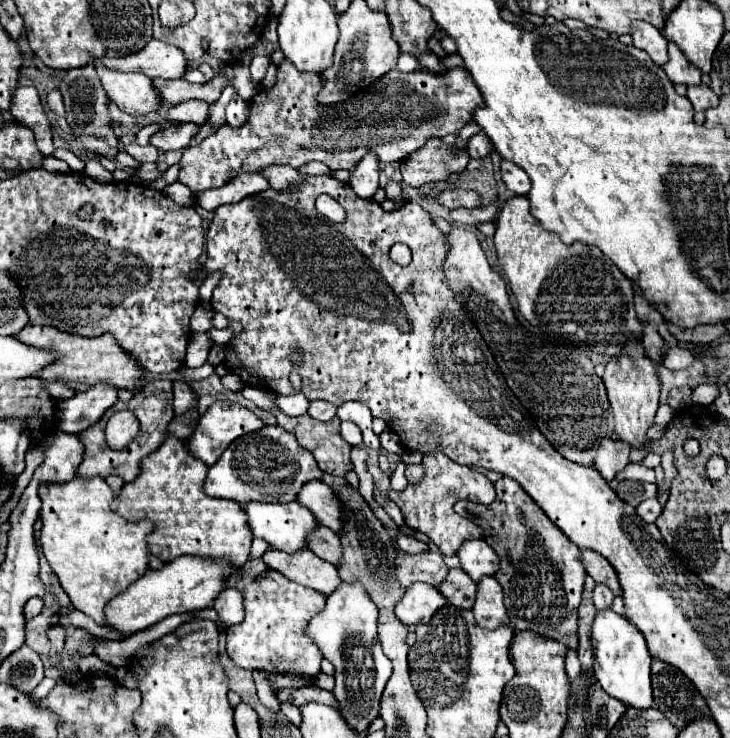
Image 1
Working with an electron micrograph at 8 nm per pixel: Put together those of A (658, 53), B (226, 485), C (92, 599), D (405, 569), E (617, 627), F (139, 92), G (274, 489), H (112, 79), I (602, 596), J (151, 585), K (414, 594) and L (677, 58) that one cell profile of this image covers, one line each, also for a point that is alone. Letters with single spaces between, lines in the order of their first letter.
A
B G
C
D
E
F H
I
J
K
L

